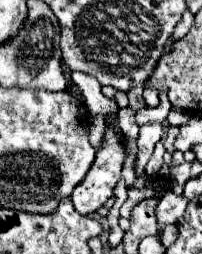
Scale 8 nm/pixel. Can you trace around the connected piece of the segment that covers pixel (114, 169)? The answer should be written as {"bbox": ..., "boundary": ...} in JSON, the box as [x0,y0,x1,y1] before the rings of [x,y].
{"bbox":[72,126,124,216],"boundary":[[[114,126],[104,128],[102,146],[96,150],[96,158],[88,176],[74,188],[72,202],[76,212],[88,216],[94,214],[104,202],[112,196],[116,182],[122,178],[122,162],[124,162],[124,146],[120,142],[120,132]]]}

